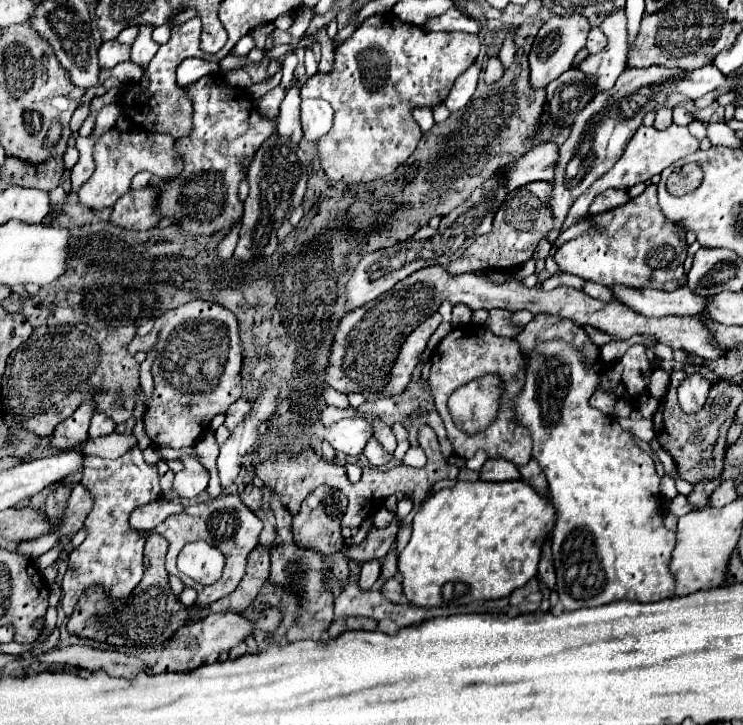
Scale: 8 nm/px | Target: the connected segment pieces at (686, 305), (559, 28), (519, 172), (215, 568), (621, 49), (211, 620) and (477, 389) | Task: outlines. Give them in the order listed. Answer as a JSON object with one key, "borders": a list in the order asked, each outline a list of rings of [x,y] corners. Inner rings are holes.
{"borders":[[[[611,285],[613,295],[633,311],[645,317],[665,317],[665,315],[697,315],[705,309],[705,297],[695,295],[689,287],[679,287],[675,291],[661,289],[631,289],[625,285]]],[[[553,17],[539,29],[529,53],[529,83],[533,89],[547,87],[549,81],[555,81],[561,73],[571,69],[573,57],[585,47],[589,29],[591,25],[585,21],[585,17]]],[[[545,143],[505,165],[505,189],[513,191],[533,181],[553,181],[553,165],[557,161],[557,145]]],[[[203,541],[187,543],[177,557],[177,569],[201,585],[215,583],[221,577],[223,565],[223,553]]],[[[619,9],[619,13],[611,13],[609,17],[605,17],[601,29],[609,39],[607,47],[597,55],[589,55],[581,63],[581,71],[595,85],[593,91],[595,95],[605,89],[611,89],[617,77],[625,71],[625,55],[627,55],[625,11]]],[[[209,613],[203,621],[189,621],[183,625],[167,643],[157,663],[149,669],[151,673],[163,673],[163,671],[189,671],[197,669],[197,665],[213,663],[221,651],[229,651],[237,647],[241,641],[245,641],[247,635],[253,633],[253,625],[245,615],[239,613]]],[[[493,375],[475,379],[471,385],[459,387],[449,397],[449,411],[453,423],[465,433],[479,433],[497,415],[497,393],[501,381]]]]}

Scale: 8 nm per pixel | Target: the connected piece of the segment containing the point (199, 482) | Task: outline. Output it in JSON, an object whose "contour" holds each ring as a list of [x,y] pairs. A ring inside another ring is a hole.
{"contour":[[[193,453],[179,457],[179,461],[183,461],[185,467],[175,475],[173,489],[179,493],[179,497],[197,497],[207,489],[209,473]]]}

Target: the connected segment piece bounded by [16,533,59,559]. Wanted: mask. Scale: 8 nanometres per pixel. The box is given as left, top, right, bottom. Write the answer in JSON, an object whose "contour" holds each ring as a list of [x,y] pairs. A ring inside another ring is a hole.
{"contour":[[[52,533],[39,537],[33,541],[23,541],[17,548],[17,552],[26,556],[36,559],[40,555],[48,552],[59,542],[59,534]]]}

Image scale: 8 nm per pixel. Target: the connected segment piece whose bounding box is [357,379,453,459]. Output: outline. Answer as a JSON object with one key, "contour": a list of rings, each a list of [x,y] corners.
{"contour":[[[415,379],[415,381],[411,381],[409,387],[407,387],[407,391],[401,393],[401,395],[397,395],[397,397],[381,397],[381,399],[377,399],[377,401],[365,401],[357,411],[363,415],[363,419],[365,419],[369,425],[373,425],[373,421],[375,421],[377,417],[379,417],[387,427],[393,427],[395,423],[401,423],[401,425],[407,423],[408,440],[413,447],[419,446],[417,441],[417,425],[427,423],[427,425],[431,425],[431,427],[437,431],[440,451],[443,457],[448,459],[453,454],[453,448],[447,438],[443,419],[439,417],[435,405],[433,405],[433,397],[431,397],[431,393],[429,393],[429,381],[427,381],[427,379]]]}

